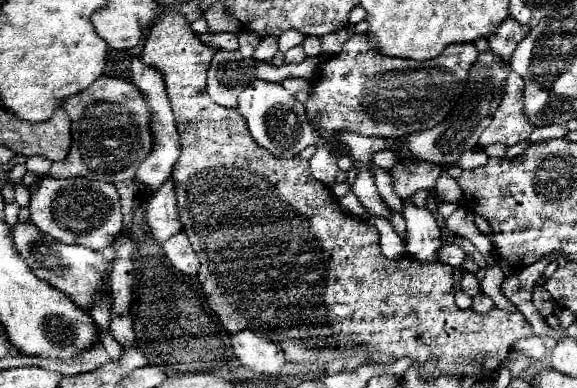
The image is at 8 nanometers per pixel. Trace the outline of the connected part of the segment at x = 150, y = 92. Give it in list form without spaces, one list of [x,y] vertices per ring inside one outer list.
[[[134,57],[132,63],[130,63],[130,71],[132,71],[132,83],[136,85],[136,89],[140,89],[142,97],[146,99],[146,105],[150,109],[150,131],[152,131],[152,153],[142,161],[136,177],[148,185],[152,191],[156,191],[164,181],[168,181],[170,177],[170,171],[178,159],[178,153],[180,153],[180,135],[176,131],[176,121],[174,121],[174,113],[172,113],[172,107],[170,107],[170,101],[168,101],[168,95],[166,95],[166,89],[164,89],[164,79],[162,75],[152,69],[152,67],[146,67],[142,63],[140,57]]]

